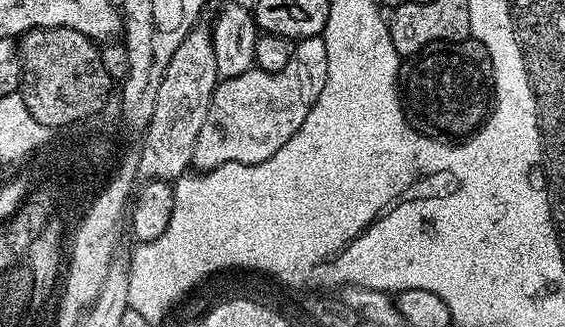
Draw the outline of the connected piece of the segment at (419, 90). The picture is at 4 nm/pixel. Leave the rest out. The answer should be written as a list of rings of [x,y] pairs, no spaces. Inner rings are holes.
[[[474,37],[466,38],[463,42],[440,42],[433,46],[427,46],[425,50],[421,50],[418,54],[411,54],[398,67],[398,99],[402,101],[402,111],[406,117],[406,121],[410,123],[414,129],[419,130],[424,136],[435,138],[441,142],[443,146],[459,146],[461,142],[466,142],[482,127],[488,115],[492,110],[492,79],[494,70],[490,67],[490,57],[484,48],[484,44],[480,44]]]

